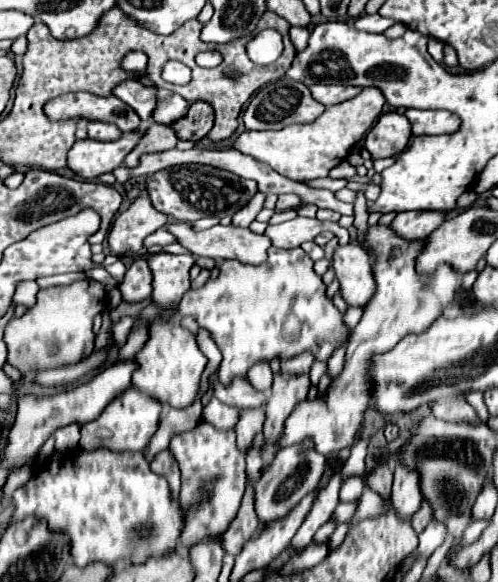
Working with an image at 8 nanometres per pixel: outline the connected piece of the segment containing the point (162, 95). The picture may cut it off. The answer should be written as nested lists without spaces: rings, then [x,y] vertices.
[[[160,88],[158,108],[154,110],[152,118],[160,124],[172,124],[172,122],[180,120],[180,116],[184,116],[184,112],[188,112],[188,108],[190,108],[190,104],[180,94],[174,94],[166,88]]]

